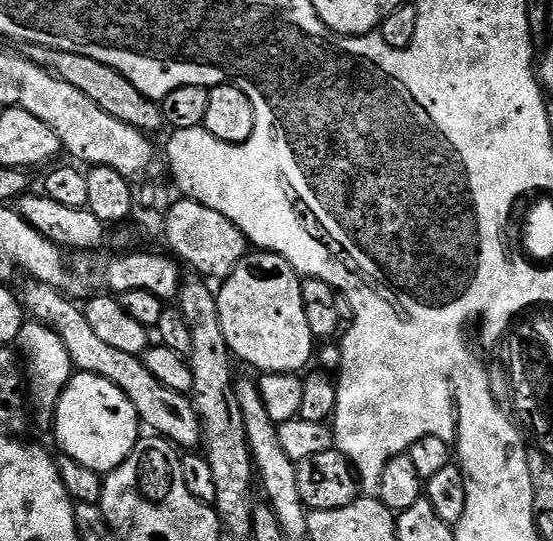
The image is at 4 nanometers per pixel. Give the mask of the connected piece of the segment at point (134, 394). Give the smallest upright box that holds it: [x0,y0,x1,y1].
[19,280,202,451]

